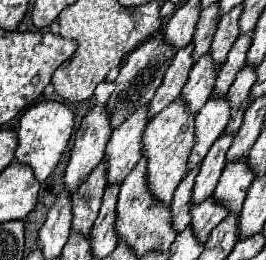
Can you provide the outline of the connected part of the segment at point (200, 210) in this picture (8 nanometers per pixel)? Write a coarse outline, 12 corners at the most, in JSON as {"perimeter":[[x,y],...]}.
{"perimeter":[[212,198],[190,210],[194,236],[204,244],[228,216]]}

